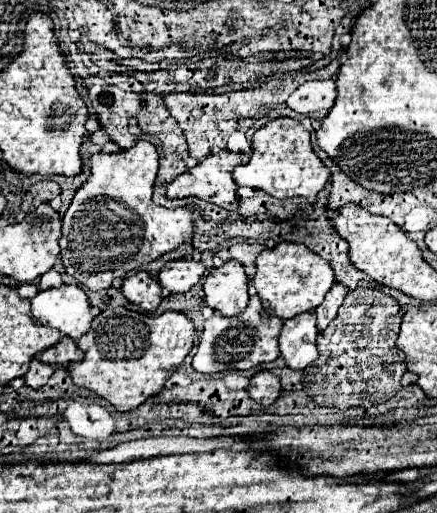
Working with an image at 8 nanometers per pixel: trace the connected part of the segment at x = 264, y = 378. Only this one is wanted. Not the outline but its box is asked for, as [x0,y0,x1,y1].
[247,369,281,407]

